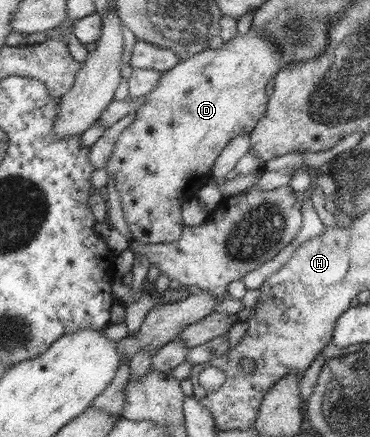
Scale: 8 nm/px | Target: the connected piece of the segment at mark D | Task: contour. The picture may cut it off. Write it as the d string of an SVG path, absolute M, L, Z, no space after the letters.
M254 29L225 41L218 49L197 51L161 73L157 85L147 94L143 105L135 111L133 121L113 143L113 151L105 163L107 177L115 178L122 216L133 240L143 244L175 242L182 234L182 204L194 196L209 176L209 168L231 138L251 132L268 104L265 84L281 70L281 52L265 36Z

